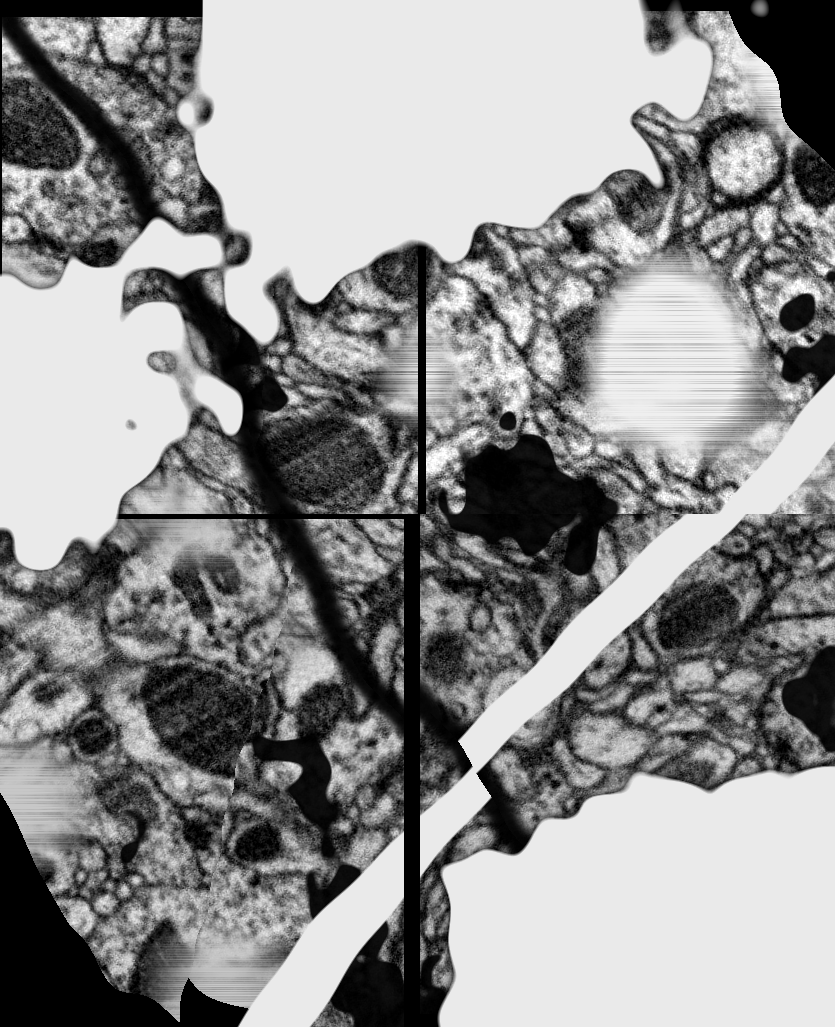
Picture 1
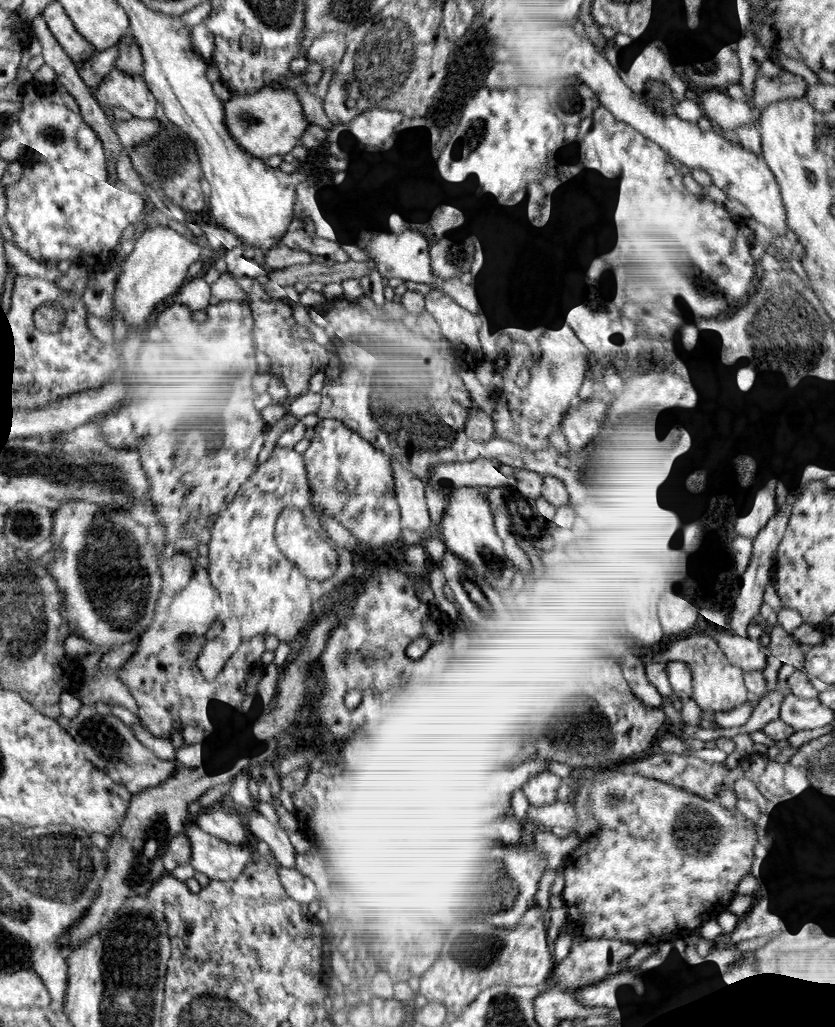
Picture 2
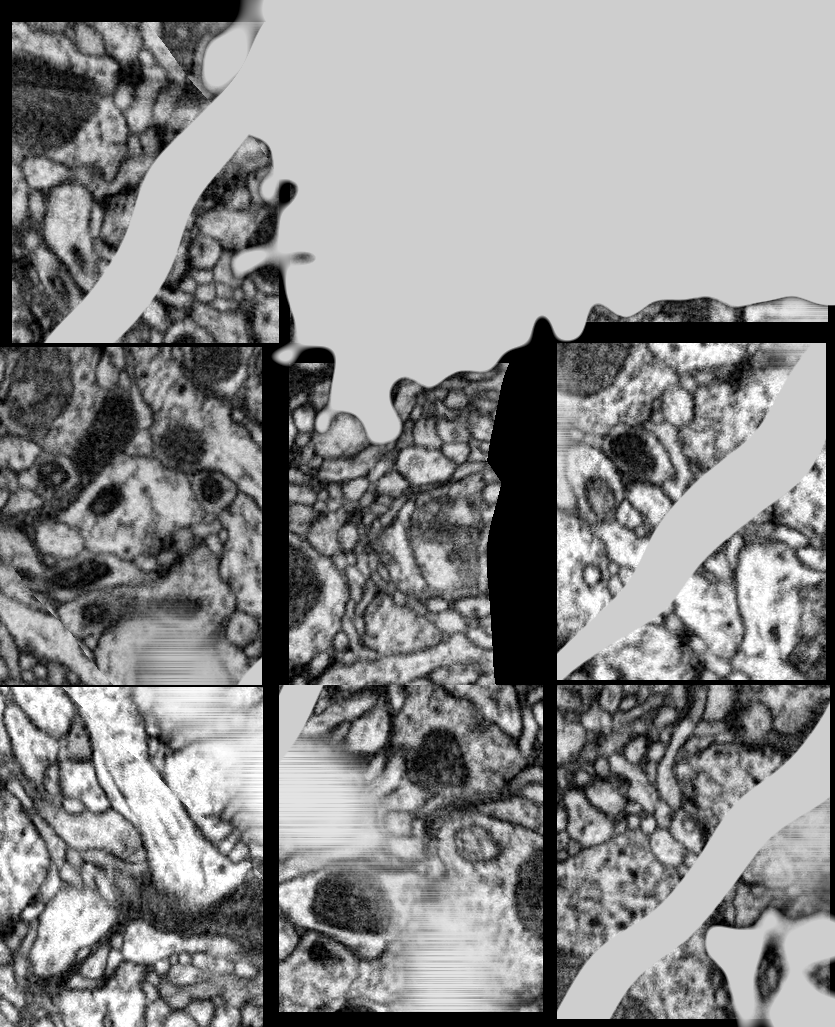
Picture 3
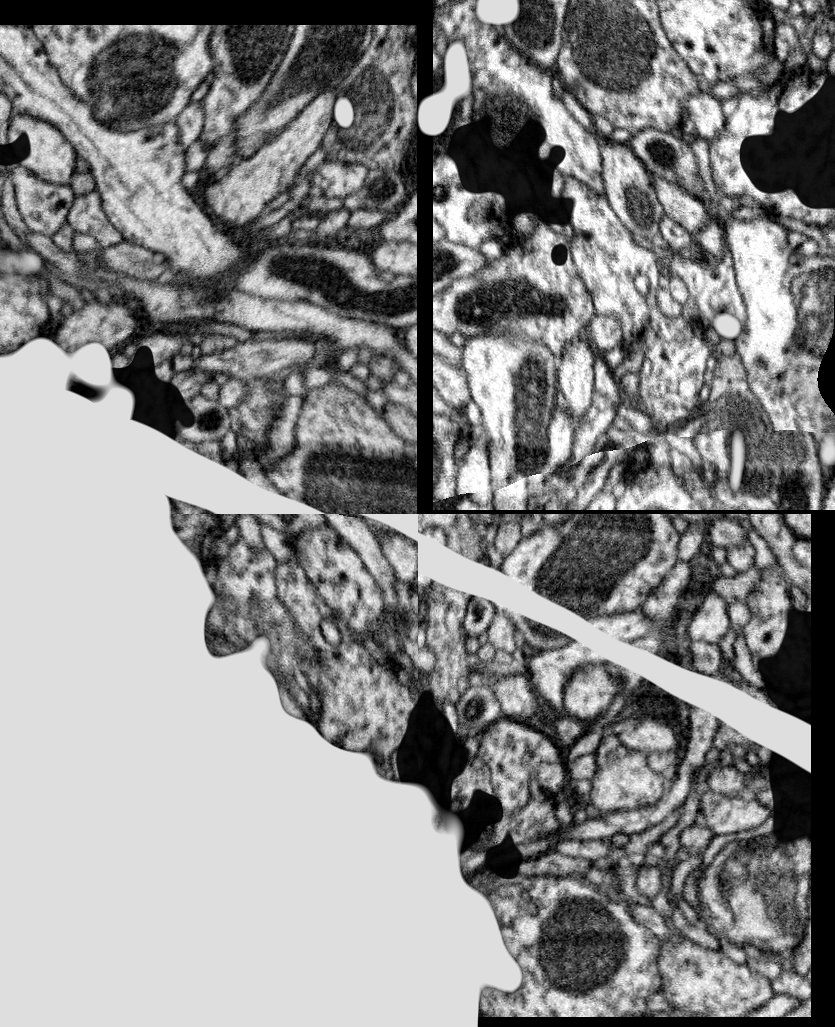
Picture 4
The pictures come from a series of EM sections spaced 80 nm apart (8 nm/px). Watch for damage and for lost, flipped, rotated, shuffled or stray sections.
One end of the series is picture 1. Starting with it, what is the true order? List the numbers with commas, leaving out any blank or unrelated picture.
1, 2, 3, 4

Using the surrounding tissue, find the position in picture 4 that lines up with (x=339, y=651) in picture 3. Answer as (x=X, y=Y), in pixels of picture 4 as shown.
(x=652, y=1007)

